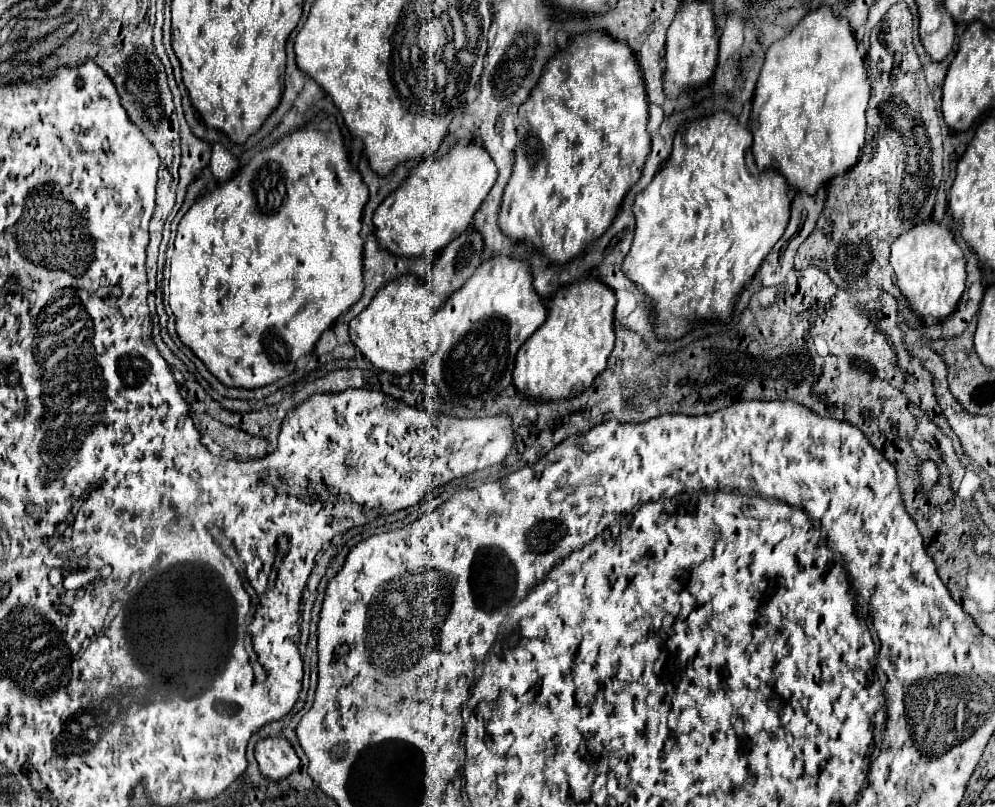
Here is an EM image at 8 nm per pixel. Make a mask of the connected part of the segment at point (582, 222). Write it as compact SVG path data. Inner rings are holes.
M590 31L590 33L576 35L572 39L572 43L564 51L554 55L546 63L538 85L534 87L534 91L530 93L526 103L520 107L518 115L522 115L522 119L520 119L520 127L518 127L516 163L514 163L512 177L510 177L510 181L508 181L506 189L504 189L504 195L502 195L500 229L506 235L510 235L510 239L518 239L518 241L528 239L528 241L532 241L550 261L568 263L570 259L578 257L586 249L586 245L590 241L598 239L612 225L624 195L642 177L642 167L644 167L646 155L650 153L650 135L646 131L646 125L648 125L648 99L646 99L646 89L644 89L644 83L642 83L642 71L638 67L636 55L630 51L630 47L626 47L626 43L622 43L618 39L612 39L610 35L600 33L600 31Z

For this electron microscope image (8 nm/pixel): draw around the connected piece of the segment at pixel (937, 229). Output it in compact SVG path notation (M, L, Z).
M928 219L926 223L920 223L918 227L902 233L892 245L890 263L896 273L900 291L906 295L910 307L920 317L932 317L934 321L940 321L956 309L964 291L966 259L964 251L946 225Z

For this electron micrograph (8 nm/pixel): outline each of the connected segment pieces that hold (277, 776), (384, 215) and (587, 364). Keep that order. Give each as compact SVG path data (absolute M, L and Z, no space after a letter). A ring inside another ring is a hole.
M282 737L262 739L254 751L256 751L260 773L270 781L286 779L300 765L300 759L294 753L292 745Z
M470 141L466 145L450 147L448 153L439 159L429 158L422 161L418 167L414 167L408 173L404 183L380 203L378 211L374 213L378 243L382 243L382 247L386 247L390 253L402 255L402 257L438 255L442 251L442 247L446 247L446 243L450 243L450 239L454 239L454 235L468 229L476 209L486 199L494 181L496 181L494 161L490 159L488 151L482 149L480 143L474 143L474 141Z
M578 279L558 289L548 305L548 317L534 335L520 347L514 367L514 385L526 397L536 399L570 399L580 395L606 369L606 359L614 347L614 291L600 279Z

